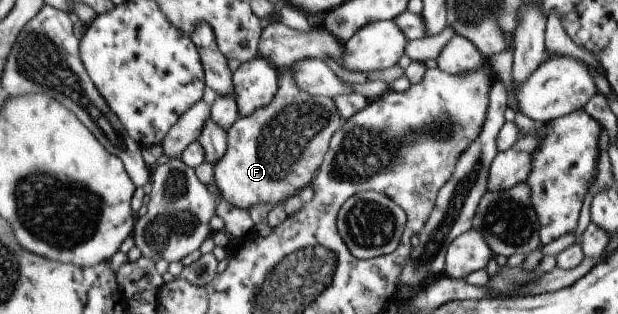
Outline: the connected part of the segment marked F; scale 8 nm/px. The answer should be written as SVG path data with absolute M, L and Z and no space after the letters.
M292 68L279 71L274 97L249 116L239 117L226 134L226 149L214 164L214 185L218 193L240 210L256 202L278 203L310 185L316 175L332 134L338 130L340 116L330 99L300 92L292 80Z

